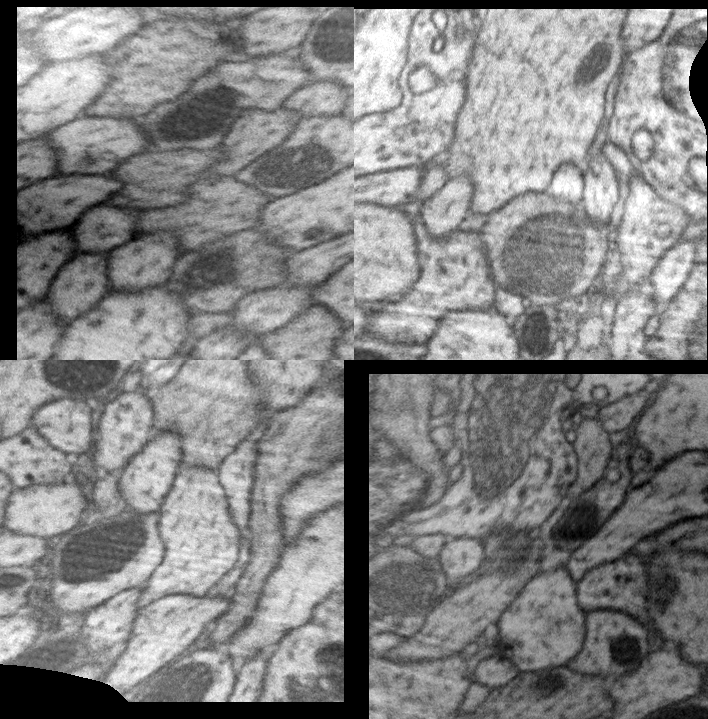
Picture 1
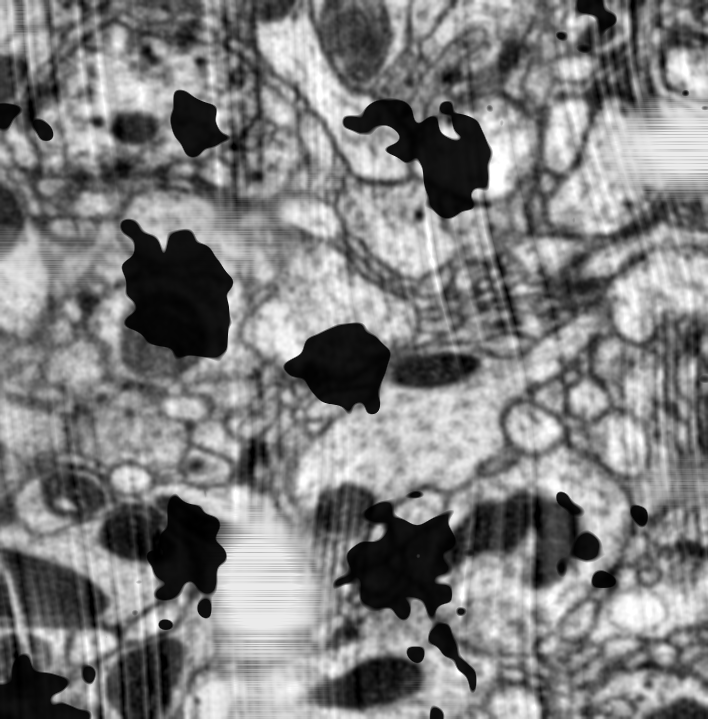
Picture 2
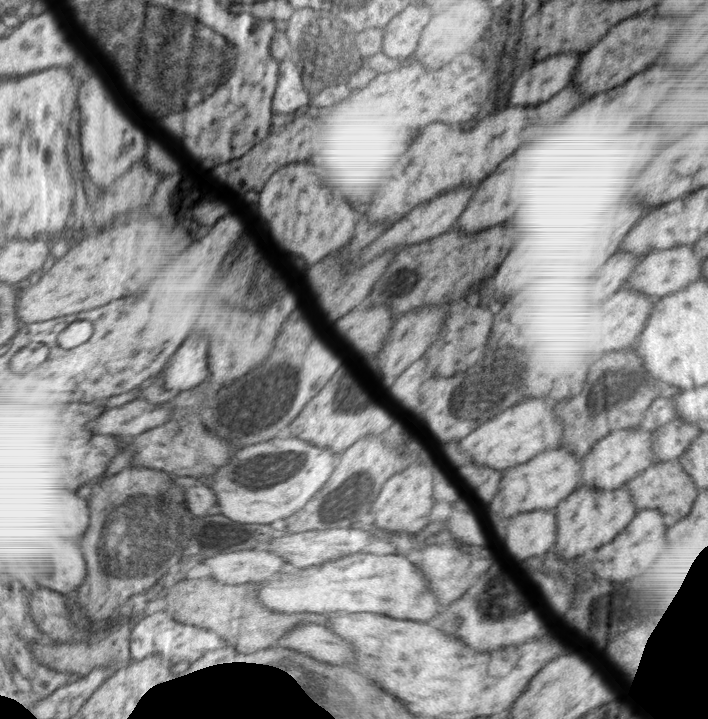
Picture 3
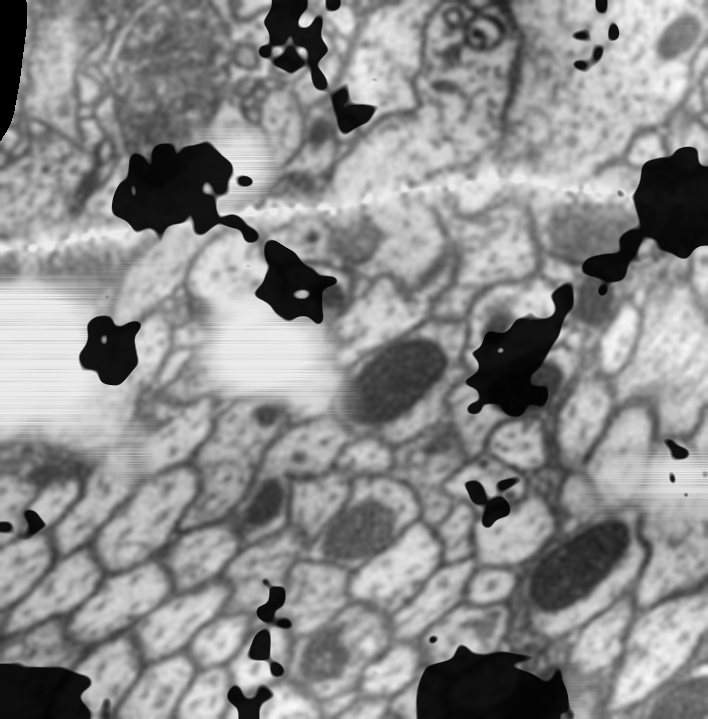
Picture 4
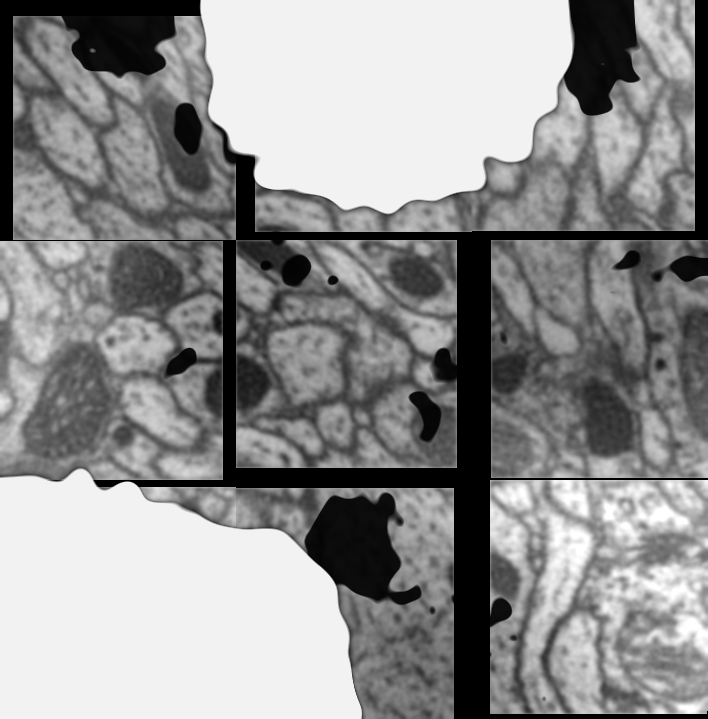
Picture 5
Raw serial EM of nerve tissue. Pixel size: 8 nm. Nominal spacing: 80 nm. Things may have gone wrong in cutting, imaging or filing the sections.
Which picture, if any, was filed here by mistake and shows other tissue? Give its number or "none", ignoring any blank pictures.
2

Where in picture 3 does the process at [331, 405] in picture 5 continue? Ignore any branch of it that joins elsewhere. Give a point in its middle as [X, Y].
[124, 421]

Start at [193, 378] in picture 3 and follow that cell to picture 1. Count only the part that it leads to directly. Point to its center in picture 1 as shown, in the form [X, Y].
[391, 189]

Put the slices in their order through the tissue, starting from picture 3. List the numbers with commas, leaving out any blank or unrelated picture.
3, 4, 1, 5

